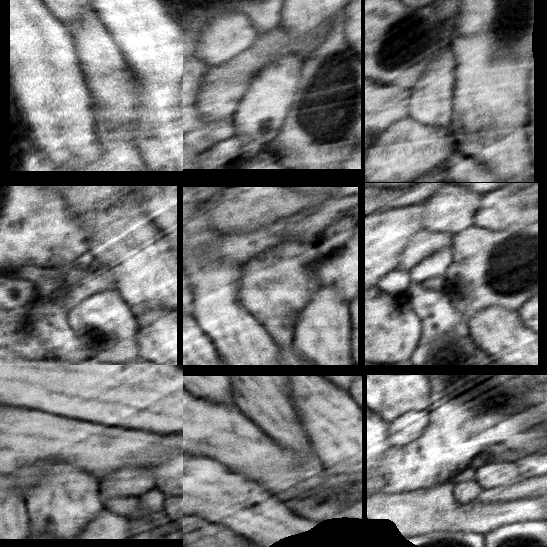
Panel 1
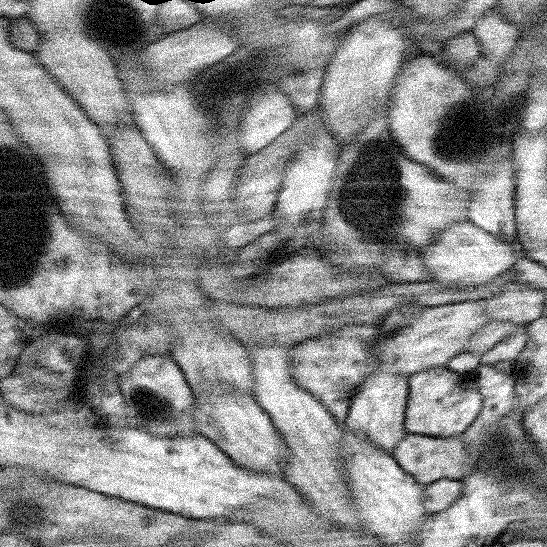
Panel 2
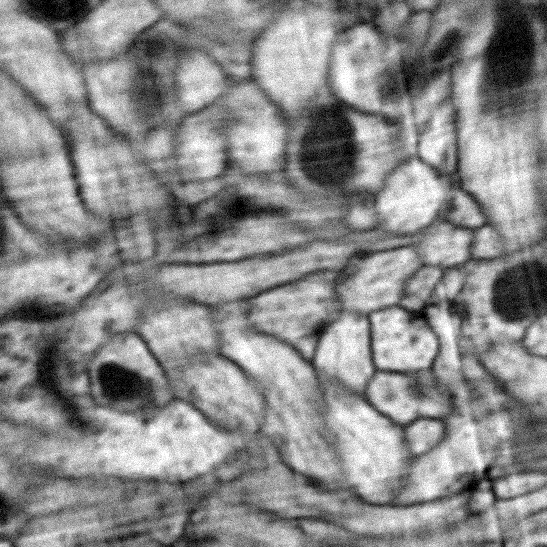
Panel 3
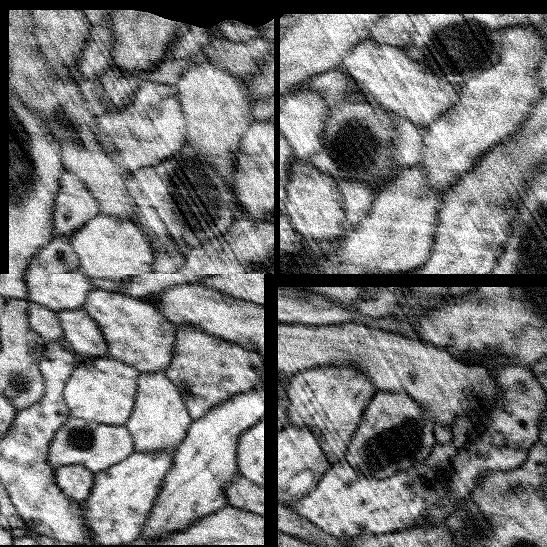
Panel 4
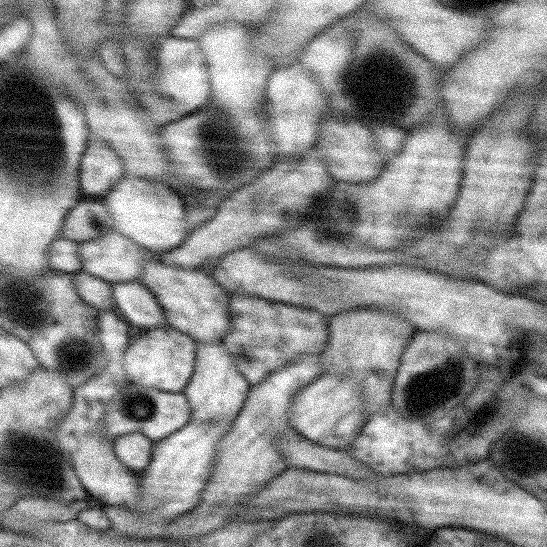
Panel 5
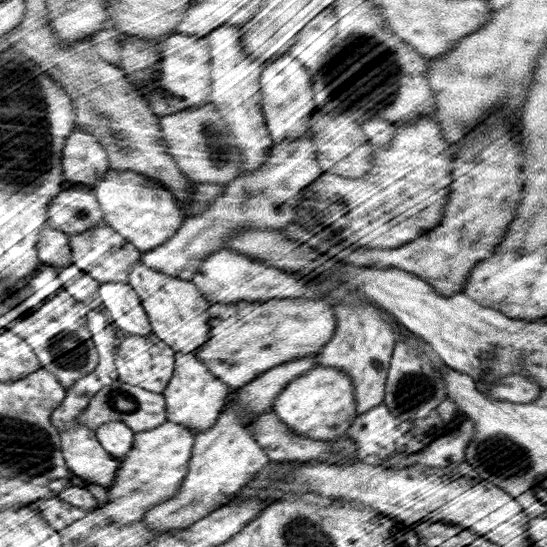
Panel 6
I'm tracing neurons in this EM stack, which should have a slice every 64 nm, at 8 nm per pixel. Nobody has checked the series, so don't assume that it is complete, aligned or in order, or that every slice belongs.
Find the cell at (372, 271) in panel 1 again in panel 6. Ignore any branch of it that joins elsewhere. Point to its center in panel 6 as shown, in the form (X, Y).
(176, 312)

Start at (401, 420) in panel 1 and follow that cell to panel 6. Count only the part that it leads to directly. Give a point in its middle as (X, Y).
(117, 438)

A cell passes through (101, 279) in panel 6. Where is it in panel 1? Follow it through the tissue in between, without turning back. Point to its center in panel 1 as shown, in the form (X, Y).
(451, 209)

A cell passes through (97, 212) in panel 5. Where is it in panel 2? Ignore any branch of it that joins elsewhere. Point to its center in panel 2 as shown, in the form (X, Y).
(527, 272)

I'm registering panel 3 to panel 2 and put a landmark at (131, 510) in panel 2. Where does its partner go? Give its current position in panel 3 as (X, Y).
(107, 489)

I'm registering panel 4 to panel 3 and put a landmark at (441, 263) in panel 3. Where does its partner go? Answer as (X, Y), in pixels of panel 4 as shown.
(56, 304)

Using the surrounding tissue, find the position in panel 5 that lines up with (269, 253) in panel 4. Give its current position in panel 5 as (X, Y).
(298, 202)

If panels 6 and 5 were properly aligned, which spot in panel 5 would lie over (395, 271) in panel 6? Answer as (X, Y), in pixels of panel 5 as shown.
(400, 272)

